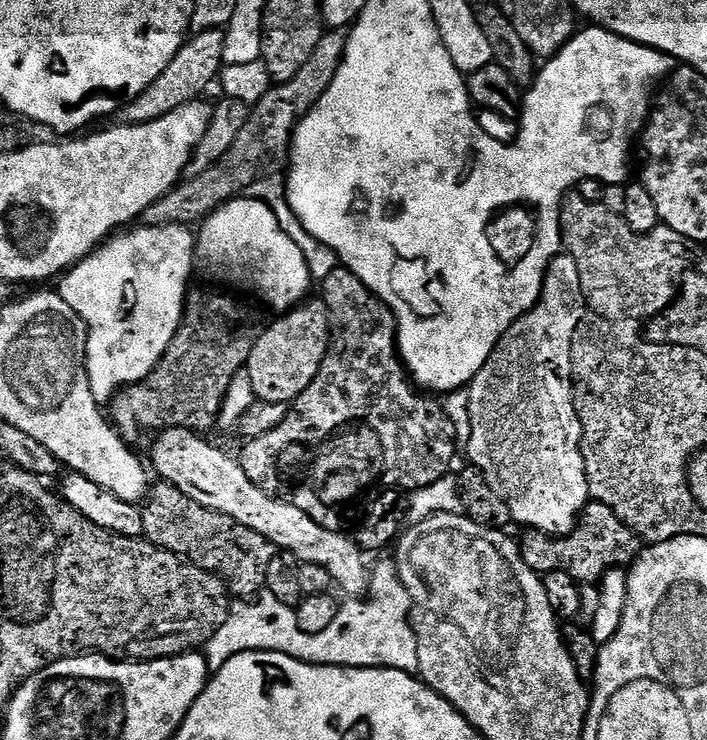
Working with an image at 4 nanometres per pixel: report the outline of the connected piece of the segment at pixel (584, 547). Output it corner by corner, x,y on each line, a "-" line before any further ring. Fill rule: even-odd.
592,502
584,509
576,529
568,536
548,536
545,532
525,531
524,540
519,541
520,553
526,566
530,566
530,570
538,574
565,572
581,586
592,584
596,570
610,558
612,548
604,548
604,542
610,540
610,526
618,521
620,520
616,516
609,514
605,504

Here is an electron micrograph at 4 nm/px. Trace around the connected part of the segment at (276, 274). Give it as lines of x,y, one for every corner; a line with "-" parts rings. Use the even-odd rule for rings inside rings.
237,198
226,201
217,212
211,212
208,219
199,225
194,264
199,275
201,272
202,275
209,276
220,284
229,284
230,287
241,288
244,292
256,291
256,296
262,303
277,308
275,311
283,314
297,307
309,295
308,287
313,287
314,281
306,258
296,244
295,235
291,231
288,233
280,225
275,210
260,200
248,199

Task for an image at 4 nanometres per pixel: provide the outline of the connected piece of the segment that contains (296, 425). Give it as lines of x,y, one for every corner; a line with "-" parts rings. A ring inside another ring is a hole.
343,266
322,281
322,288
322,303
328,308
331,328
326,358
314,382
289,407
287,418
270,434
247,441
238,452
238,459
254,486
282,502
298,506
318,526
338,532
345,527
343,524
355,525
361,519
366,504
360,499
367,492
415,490
445,479
456,456
456,424
435,395
425,394
410,379
400,358
396,316
388,305

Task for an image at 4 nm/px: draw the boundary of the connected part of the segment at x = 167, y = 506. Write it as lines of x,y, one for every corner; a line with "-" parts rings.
157,485
149,491
142,508
143,539
219,576
233,597
259,597
266,588
266,570
270,570
270,562
276,556
276,545
250,530
250,526
242,526
242,522
194,502
194,498
182,494
174,485

